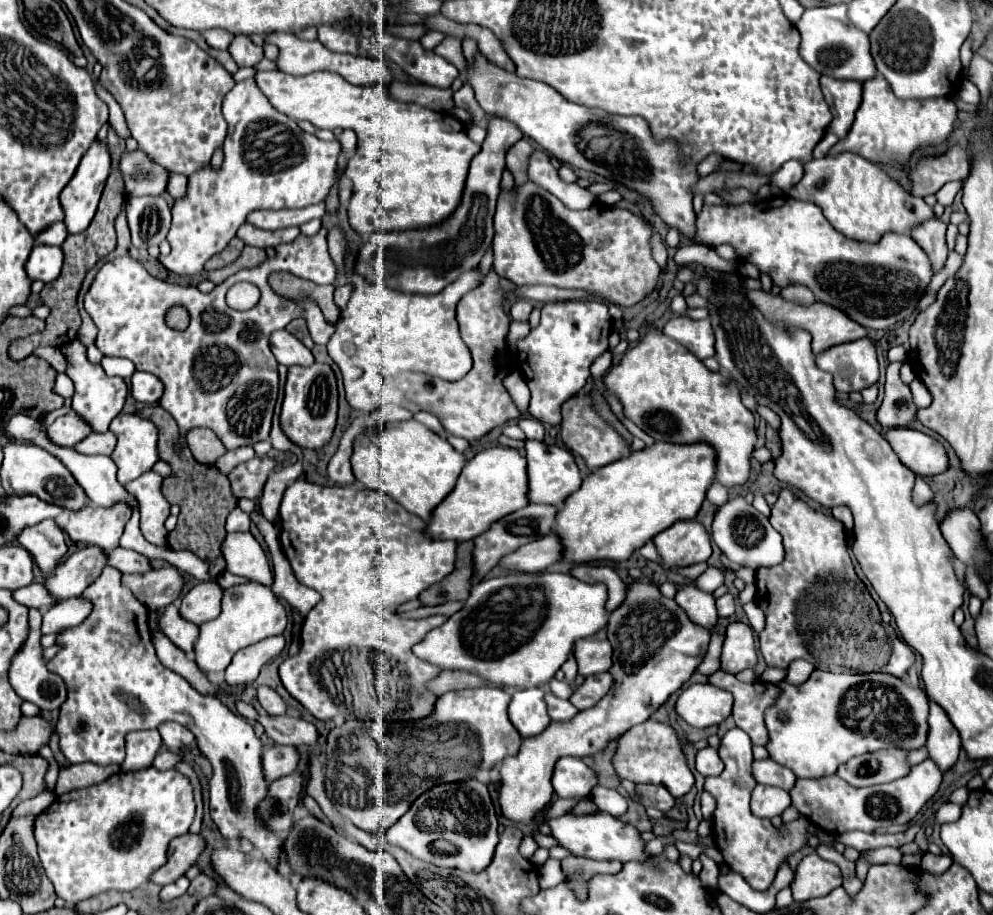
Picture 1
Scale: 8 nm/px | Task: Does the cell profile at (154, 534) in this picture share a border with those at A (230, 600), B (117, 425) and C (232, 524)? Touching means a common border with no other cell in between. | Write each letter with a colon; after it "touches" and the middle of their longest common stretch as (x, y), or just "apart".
A: apart
B: touches (138, 476)
C: apart

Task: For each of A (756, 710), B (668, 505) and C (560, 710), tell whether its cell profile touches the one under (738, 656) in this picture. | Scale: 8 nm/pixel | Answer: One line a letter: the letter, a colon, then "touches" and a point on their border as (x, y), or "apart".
A: touches (727, 672)
B: apart
C: apart

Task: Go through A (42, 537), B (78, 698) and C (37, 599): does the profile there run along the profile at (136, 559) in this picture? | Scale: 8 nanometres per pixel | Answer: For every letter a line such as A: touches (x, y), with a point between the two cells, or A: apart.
A: apart
B: touches (115, 568)
C: apart

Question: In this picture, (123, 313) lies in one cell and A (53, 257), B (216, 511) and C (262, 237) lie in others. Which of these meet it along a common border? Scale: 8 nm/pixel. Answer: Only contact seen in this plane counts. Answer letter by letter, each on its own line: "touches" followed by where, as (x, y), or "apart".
A: apart
B: touches (173, 418)
C: touches (289, 241)

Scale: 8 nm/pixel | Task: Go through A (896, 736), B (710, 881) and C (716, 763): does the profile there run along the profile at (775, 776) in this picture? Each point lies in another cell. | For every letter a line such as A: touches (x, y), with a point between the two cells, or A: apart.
A: touches (784, 765)
B: apart
C: apart

